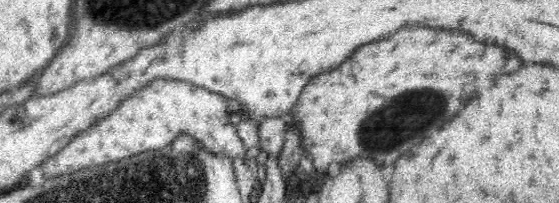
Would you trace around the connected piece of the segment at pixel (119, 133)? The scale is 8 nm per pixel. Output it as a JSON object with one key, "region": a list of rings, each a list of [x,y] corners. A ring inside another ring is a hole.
{"region":[[[155,78],[144,88],[135,90],[125,98],[111,114],[77,135],[63,151],[53,158],[47,158],[45,163],[41,162],[40,167],[44,175],[57,177],[59,173],[81,170],[79,167],[97,167],[143,151],[159,149],[167,143],[173,143],[173,139],[181,134],[191,136],[211,154],[229,159],[244,158],[247,148],[239,138],[236,126],[229,122],[232,107],[224,95],[217,95],[190,83]],[[51,159],[55,159],[55,171],[51,171]]]}

